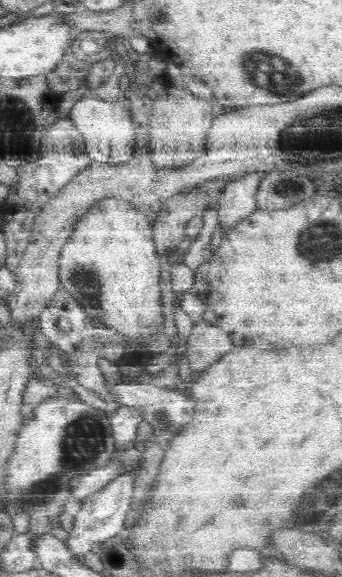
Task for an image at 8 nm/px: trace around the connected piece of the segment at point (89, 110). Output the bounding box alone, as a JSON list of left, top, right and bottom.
[70,93,134,164]

